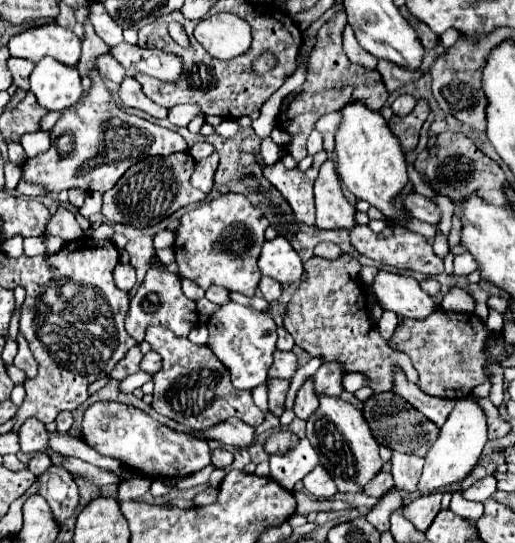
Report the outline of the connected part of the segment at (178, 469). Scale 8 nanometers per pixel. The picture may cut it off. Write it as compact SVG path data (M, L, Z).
M97 401L89 405L83 415L81 431L83 441L97 453L121 461L127 469L147 479L179 481L211 463L211 449L205 439L197 439L189 433L177 433L155 421L143 409L119 401Z

